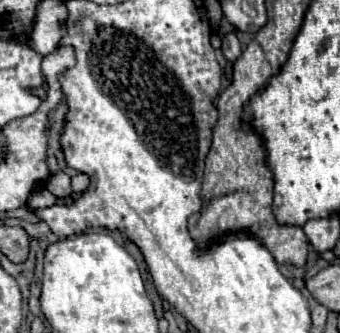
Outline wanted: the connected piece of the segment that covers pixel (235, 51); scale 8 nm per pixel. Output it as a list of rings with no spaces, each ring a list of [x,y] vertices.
[[[228,32],[224,38],[222,38],[222,54],[226,56],[226,60],[234,62],[238,56],[240,56],[240,42],[236,38],[234,32]]]

